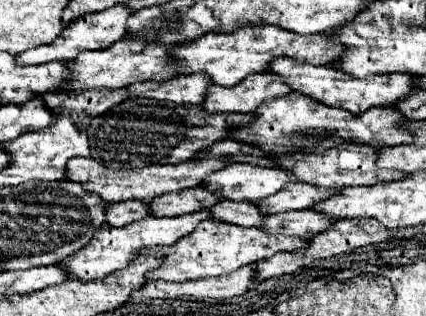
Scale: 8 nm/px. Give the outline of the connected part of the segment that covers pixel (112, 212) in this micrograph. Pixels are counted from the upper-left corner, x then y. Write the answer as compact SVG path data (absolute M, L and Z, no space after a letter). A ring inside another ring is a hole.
M123 201L107 205L107 225L111 227L125 227L143 217L147 217L147 203L143 201Z

